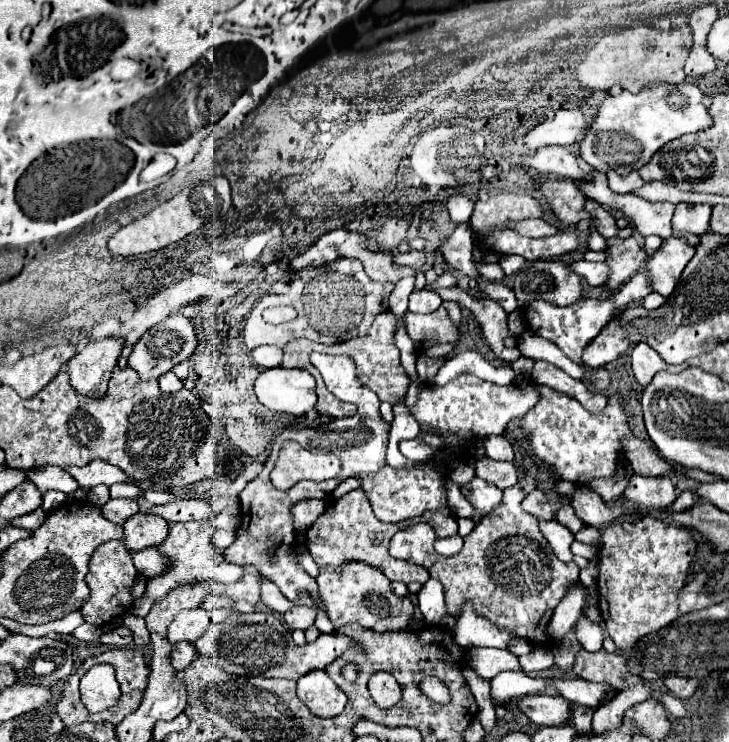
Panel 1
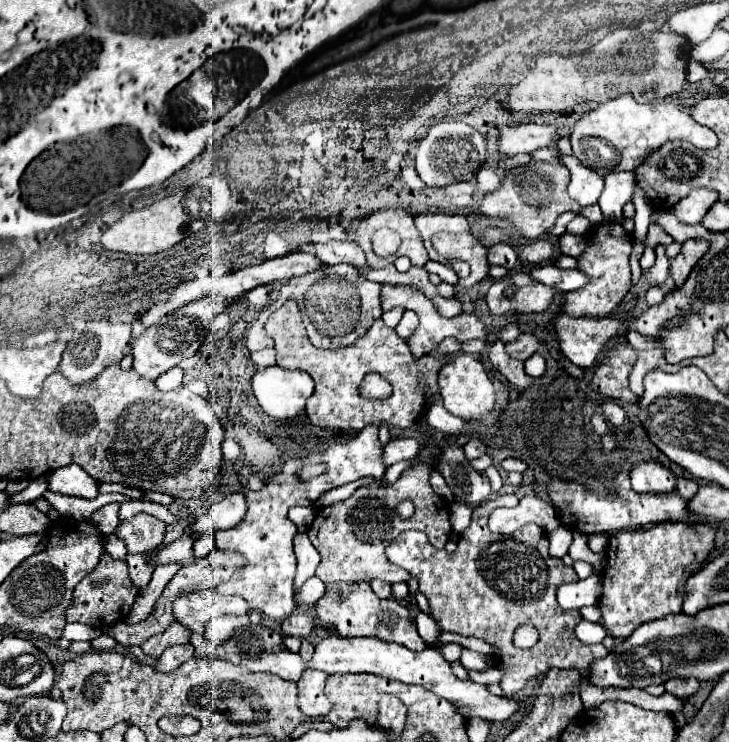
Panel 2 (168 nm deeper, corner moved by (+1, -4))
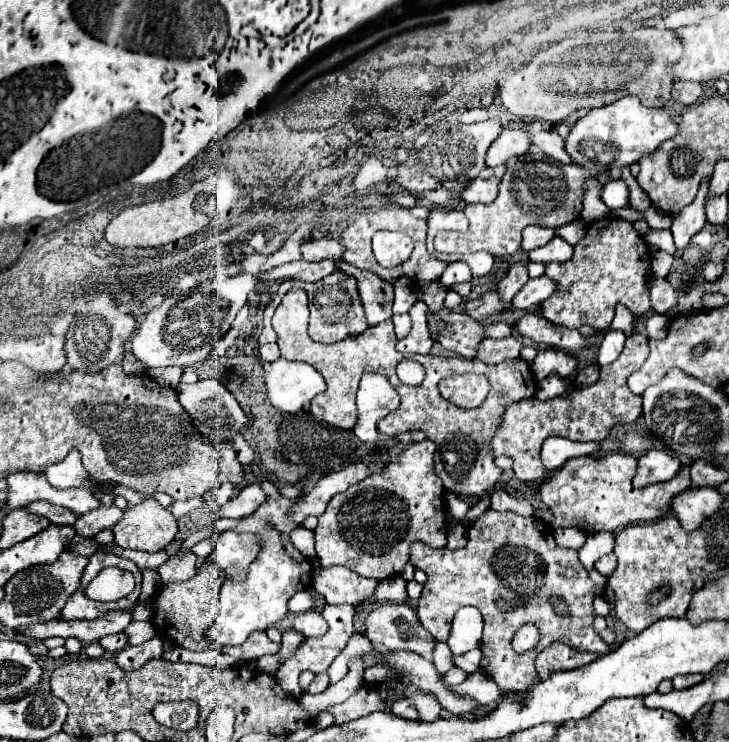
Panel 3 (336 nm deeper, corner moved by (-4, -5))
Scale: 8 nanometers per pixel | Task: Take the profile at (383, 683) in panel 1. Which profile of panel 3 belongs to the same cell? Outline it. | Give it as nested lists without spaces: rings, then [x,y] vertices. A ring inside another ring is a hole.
[[[407,698],[393,702],[391,712],[393,712],[395,716],[403,716],[405,720],[415,720],[415,718],[417,718],[417,710],[415,710],[415,706],[413,706]]]

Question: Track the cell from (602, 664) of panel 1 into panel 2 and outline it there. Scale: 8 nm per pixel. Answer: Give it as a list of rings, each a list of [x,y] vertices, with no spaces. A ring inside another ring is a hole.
[[[498,495],[474,507],[470,527],[460,533],[454,553],[432,547],[422,531],[404,531],[388,547],[388,559],[418,577],[420,591],[430,605],[430,615],[442,631],[472,635],[496,647],[490,657],[504,671],[500,679],[504,695],[520,691],[528,679],[544,675],[550,667],[572,665],[586,675],[594,659],[608,655],[602,643],[580,643],[574,635],[574,627],[582,621],[580,611],[566,611],[556,603],[556,587],[578,581],[578,575],[562,559],[548,553],[546,533],[538,525],[524,525],[510,535],[488,531],[490,513],[496,507],[516,507],[518,501],[516,495]],[[524,621],[532,621],[540,633],[540,641],[532,649],[512,647],[514,629]]]

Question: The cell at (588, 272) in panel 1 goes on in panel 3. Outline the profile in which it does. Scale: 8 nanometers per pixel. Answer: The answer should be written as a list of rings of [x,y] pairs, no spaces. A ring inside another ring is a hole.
[[[539,276],[539,278],[529,278],[525,282],[525,286],[515,294],[513,298],[513,308],[519,308],[519,310],[527,310],[535,304],[541,304],[545,302],[551,294],[555,294],[555,280],[551,280],[549,276]]]

